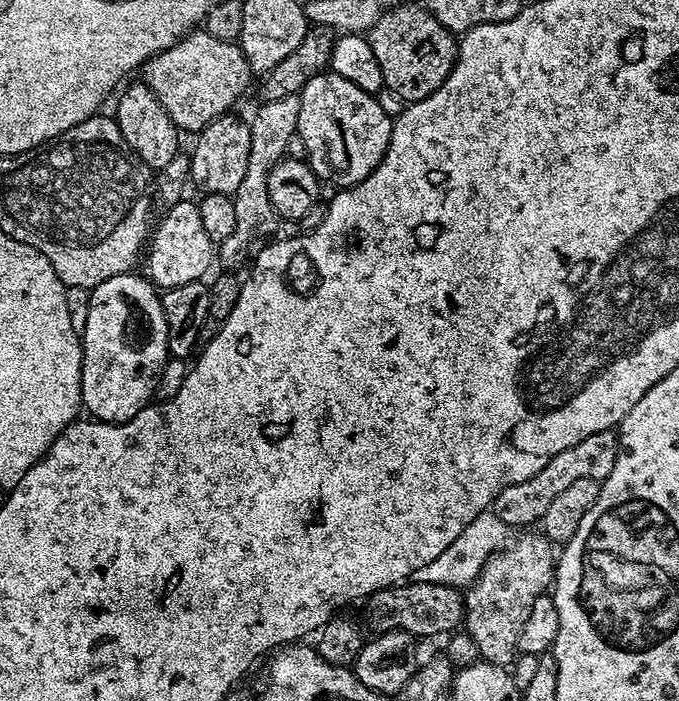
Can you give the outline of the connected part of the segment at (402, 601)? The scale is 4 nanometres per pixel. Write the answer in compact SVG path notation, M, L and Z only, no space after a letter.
M405 582L394 588L378 590L373 596L367 597L367 604L368 620L376 627L377 633L402 630L417 638L440 635L443 637L445 634L457 631L464 623L464 592L459 587L450 585L431 585L430 582Z

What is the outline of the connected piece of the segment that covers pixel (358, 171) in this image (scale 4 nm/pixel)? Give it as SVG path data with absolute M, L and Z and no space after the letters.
M325 70L310 78L306 86L298 93L300 105L298 106L298 122L296 123L296 136L304 143L303 155L314 174L321 181L337 184L337 189L353 188L362 183L373 170L382 162L392 137L393 117L376 101L377 97L366 90L358 90L354 82L346 82L338 73Z

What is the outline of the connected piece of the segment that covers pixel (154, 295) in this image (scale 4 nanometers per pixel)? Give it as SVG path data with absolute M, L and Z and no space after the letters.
M125 274L106 278L91 289L90 314L86 314L86 326L82 333L82 370L80 371L80 402L89 417L102 424L125 424L155 397L158 378L168 363L168 339L166 318L160 305L157 289L143 275Z

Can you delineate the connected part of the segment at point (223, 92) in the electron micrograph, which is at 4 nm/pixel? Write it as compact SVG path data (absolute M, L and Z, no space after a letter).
M193 30L182 37L177 44L162 50L157 56L149 58L142 65L142 83L153 92L162 102L166 114L175 122L181 133L200 133L211 120L216 120L222 115L231 113L236 104L236 99L248 88L248 83L254 80L254 73L250 62L246 62L246 54L242 54L239 43L222 38L214 38L214 34L203 30Z

